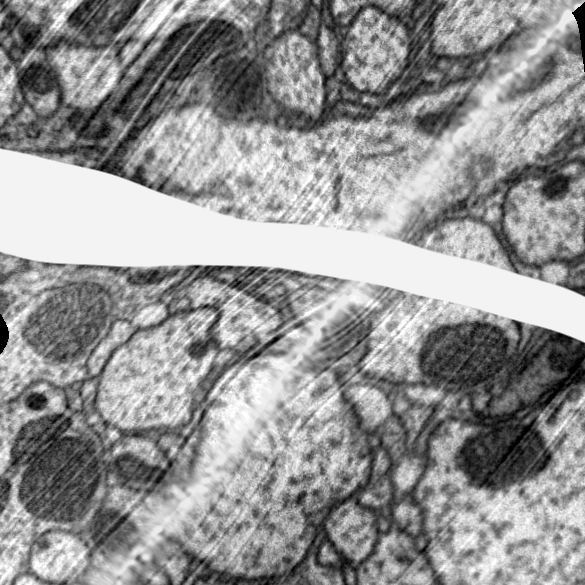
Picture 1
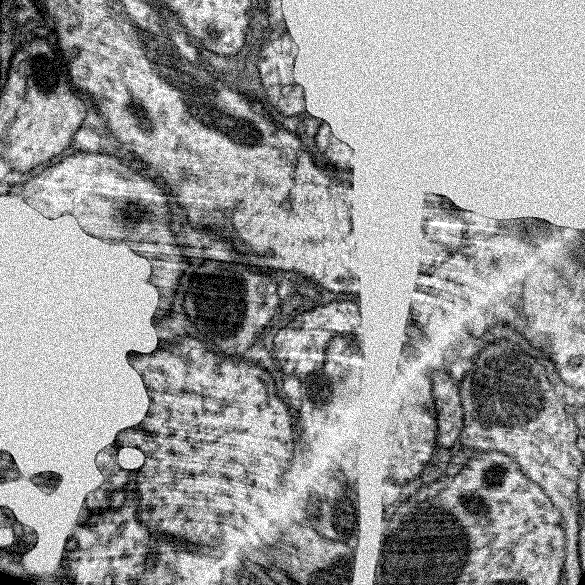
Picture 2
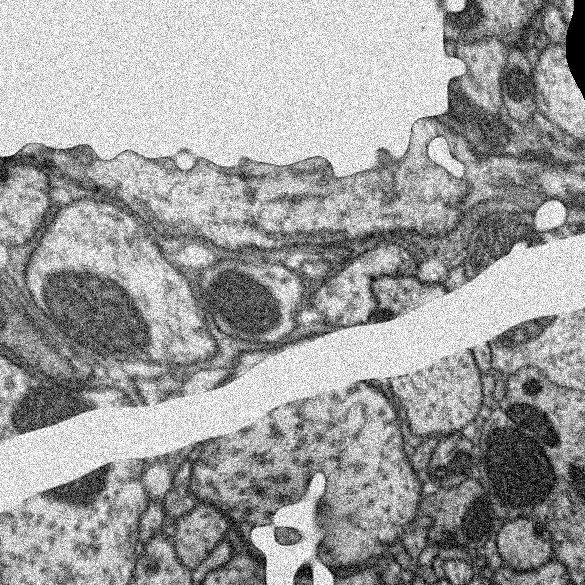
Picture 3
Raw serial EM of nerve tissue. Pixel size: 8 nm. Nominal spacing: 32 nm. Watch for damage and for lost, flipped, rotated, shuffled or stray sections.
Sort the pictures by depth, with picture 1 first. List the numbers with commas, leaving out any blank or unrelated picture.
1, 3, 2

